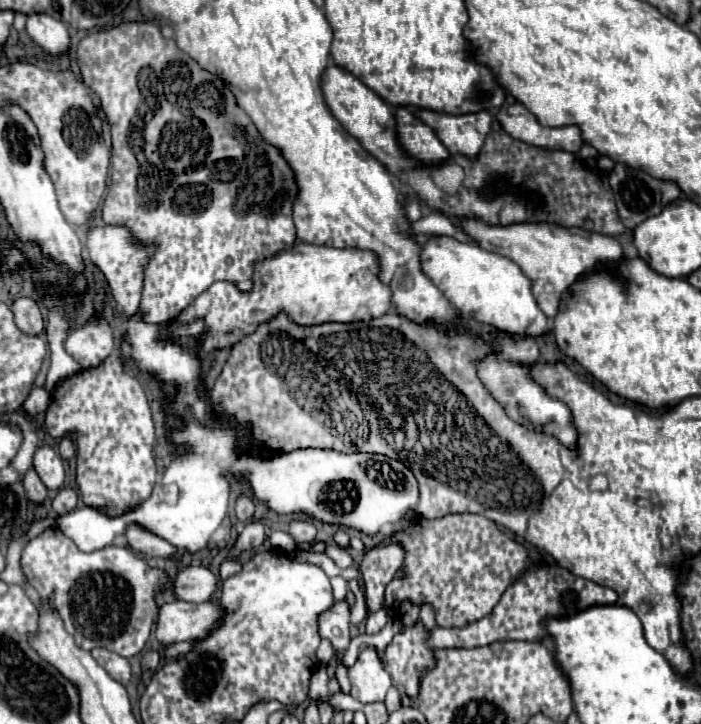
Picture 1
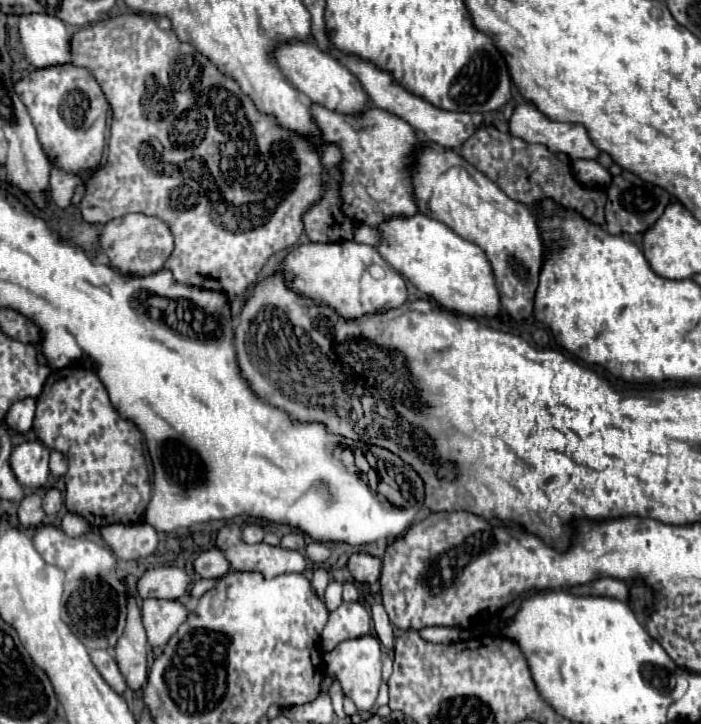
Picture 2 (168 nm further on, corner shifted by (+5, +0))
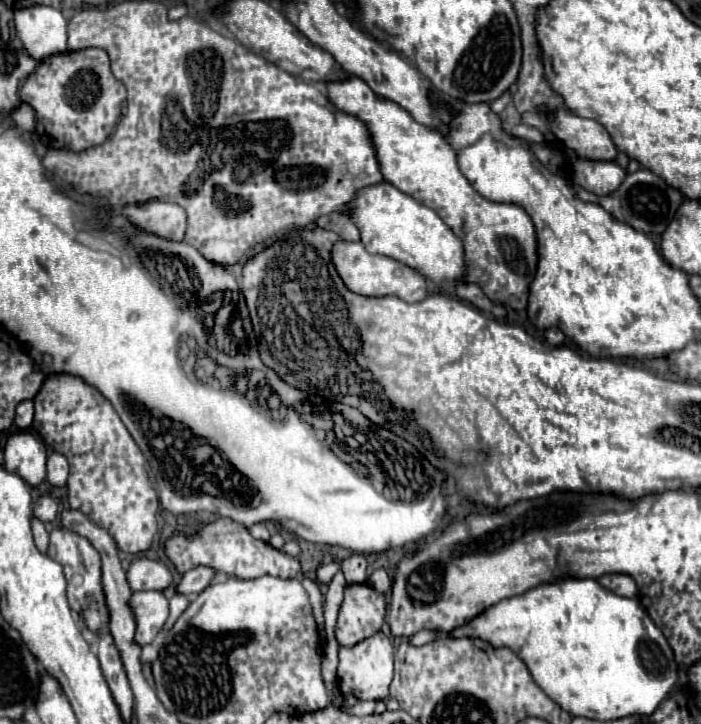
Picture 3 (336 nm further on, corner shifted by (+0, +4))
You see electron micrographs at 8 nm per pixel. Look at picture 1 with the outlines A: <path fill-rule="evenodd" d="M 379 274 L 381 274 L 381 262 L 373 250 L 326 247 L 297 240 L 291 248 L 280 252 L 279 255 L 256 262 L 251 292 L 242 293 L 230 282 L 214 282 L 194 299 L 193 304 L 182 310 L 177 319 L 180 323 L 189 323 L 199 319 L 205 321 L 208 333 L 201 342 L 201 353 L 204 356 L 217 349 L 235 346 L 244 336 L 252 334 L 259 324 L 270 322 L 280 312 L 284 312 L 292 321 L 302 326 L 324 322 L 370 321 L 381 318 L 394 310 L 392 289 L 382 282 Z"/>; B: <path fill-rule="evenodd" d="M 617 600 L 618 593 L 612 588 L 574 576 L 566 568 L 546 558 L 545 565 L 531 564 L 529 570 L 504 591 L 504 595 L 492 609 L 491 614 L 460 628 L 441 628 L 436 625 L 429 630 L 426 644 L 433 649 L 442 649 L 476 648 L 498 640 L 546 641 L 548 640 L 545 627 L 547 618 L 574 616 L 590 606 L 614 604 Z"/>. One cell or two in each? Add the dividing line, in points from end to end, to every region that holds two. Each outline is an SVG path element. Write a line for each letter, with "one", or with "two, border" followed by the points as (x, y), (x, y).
A: one
B: one

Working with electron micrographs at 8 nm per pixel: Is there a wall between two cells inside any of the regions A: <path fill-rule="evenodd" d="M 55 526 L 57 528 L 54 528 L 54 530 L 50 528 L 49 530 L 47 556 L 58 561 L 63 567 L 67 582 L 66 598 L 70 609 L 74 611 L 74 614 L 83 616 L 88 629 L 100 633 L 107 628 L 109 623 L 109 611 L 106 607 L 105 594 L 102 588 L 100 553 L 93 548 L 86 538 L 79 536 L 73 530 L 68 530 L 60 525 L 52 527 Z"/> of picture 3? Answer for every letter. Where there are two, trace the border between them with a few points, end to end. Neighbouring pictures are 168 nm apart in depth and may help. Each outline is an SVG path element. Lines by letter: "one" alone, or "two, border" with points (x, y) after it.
A: one

